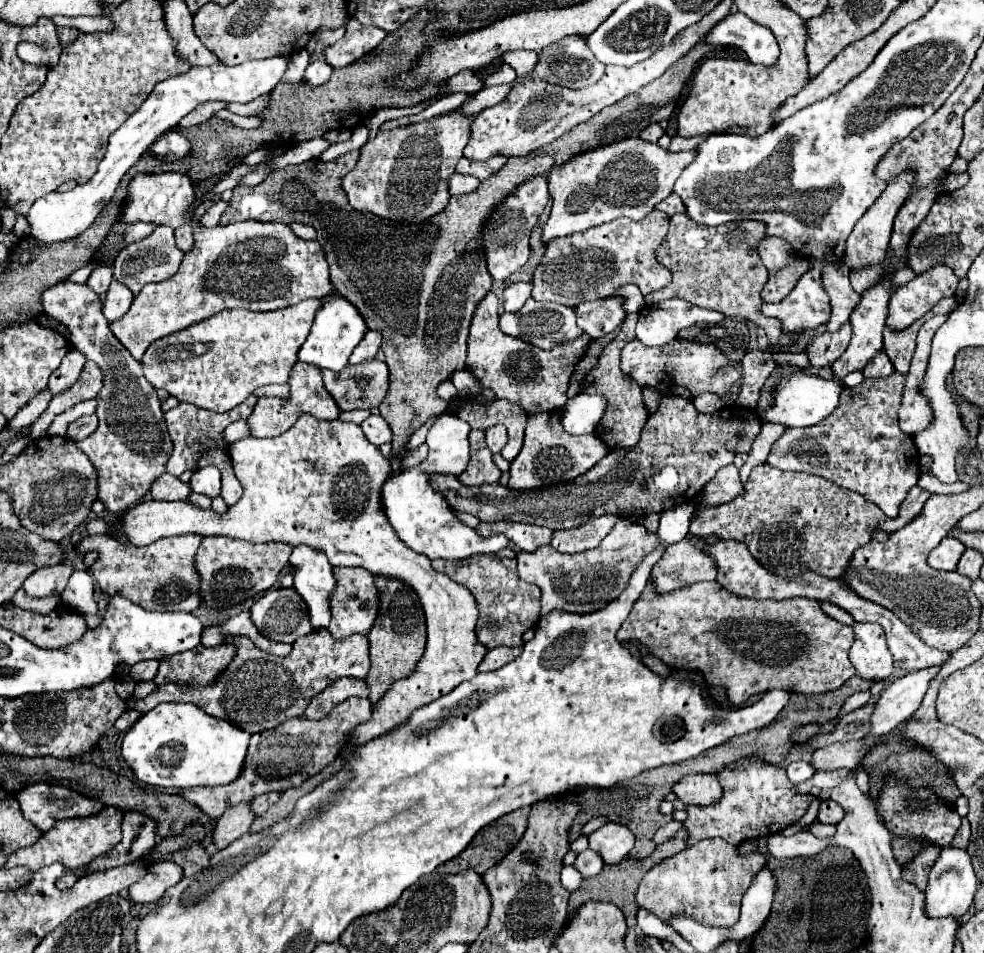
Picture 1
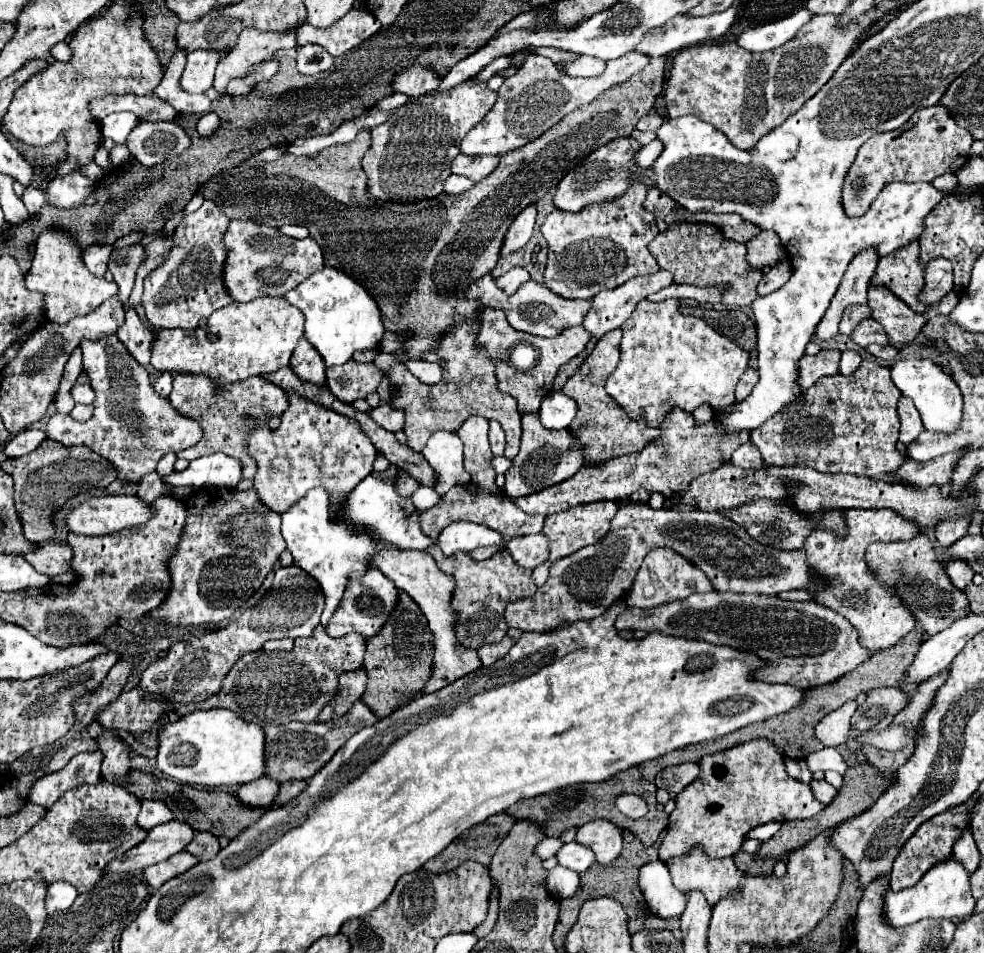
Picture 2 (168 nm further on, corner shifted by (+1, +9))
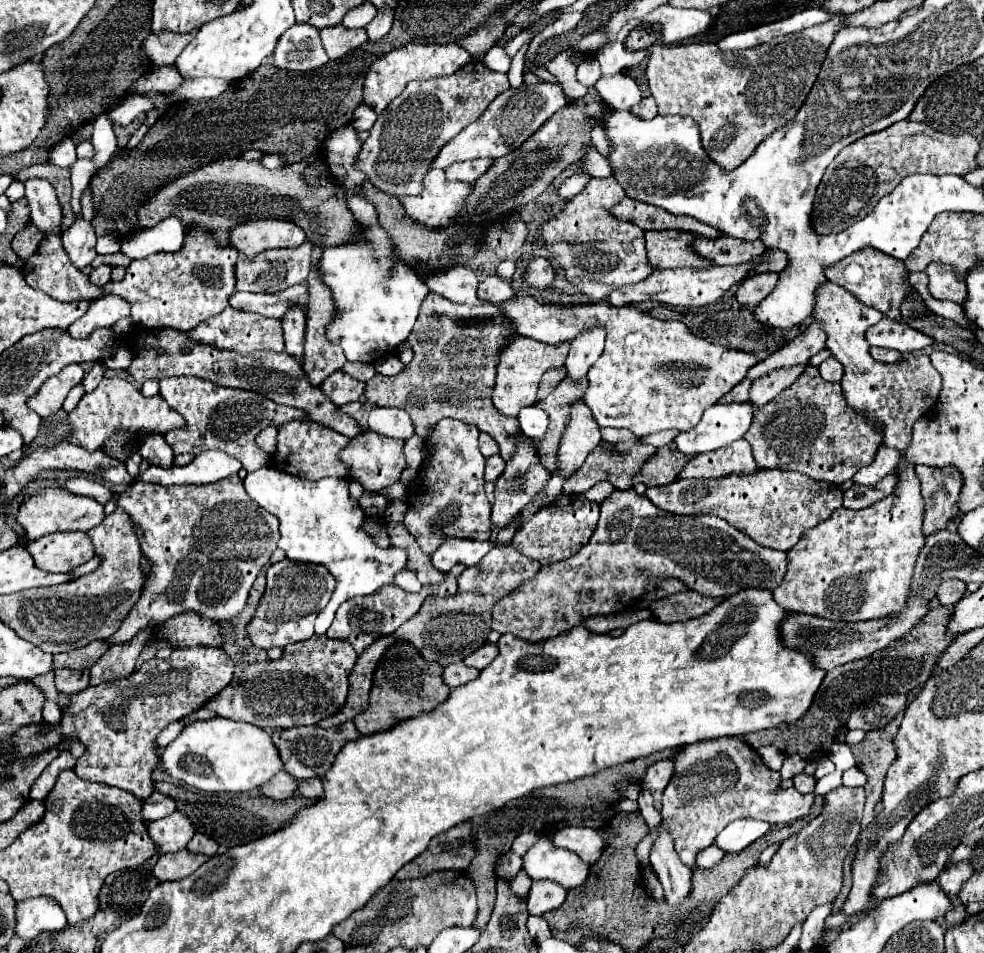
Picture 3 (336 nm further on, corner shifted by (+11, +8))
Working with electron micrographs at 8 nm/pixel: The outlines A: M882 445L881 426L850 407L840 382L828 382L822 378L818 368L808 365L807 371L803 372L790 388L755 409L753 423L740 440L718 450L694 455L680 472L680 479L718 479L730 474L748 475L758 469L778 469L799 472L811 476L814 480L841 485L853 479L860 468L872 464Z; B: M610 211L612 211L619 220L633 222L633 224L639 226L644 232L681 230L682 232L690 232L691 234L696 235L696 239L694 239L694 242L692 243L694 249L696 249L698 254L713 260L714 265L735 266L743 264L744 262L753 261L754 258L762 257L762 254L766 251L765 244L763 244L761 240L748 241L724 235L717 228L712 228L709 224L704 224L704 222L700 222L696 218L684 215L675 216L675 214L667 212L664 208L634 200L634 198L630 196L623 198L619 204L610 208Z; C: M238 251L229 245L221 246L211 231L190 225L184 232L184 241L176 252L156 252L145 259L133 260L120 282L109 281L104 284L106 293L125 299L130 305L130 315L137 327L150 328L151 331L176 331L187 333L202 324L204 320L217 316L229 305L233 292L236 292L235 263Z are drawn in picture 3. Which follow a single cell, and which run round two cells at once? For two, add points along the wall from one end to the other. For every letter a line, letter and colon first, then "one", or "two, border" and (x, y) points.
A: two, border (742, 438), (750, 446), (752, 458), (758, 468)
B: two, border (696, 235), (709, 239), (717, 239), (724, 235)
C: one

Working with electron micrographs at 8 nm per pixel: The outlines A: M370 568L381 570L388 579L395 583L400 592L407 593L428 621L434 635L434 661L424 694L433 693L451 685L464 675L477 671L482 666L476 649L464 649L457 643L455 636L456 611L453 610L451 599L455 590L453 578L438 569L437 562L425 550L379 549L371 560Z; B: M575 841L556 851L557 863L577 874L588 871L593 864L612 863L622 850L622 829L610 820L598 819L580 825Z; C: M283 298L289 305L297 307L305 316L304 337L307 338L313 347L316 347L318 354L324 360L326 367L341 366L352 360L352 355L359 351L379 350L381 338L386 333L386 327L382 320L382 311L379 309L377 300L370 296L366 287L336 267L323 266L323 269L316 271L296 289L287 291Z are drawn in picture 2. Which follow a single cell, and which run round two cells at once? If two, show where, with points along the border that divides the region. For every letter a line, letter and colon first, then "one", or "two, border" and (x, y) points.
A: one
B: two, border (574, 841), (586, 846), (592, 852), (596, 861)
C: one

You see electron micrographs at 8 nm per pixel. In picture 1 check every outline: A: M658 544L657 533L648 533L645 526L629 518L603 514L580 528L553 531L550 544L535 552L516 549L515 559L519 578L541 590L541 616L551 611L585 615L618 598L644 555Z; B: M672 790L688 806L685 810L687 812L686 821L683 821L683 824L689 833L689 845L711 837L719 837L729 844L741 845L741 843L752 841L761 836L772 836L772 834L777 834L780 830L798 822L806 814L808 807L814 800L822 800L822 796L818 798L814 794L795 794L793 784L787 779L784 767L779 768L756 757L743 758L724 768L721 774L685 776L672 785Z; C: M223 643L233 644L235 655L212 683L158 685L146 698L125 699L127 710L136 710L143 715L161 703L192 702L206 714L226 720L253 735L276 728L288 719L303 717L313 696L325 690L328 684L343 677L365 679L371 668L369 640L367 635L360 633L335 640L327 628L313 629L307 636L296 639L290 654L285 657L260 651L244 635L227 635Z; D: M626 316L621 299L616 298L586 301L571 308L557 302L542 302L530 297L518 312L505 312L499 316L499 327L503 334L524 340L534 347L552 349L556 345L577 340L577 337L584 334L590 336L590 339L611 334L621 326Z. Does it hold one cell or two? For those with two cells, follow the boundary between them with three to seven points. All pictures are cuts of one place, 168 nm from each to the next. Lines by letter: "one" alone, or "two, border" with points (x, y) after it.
A: two, border (618, 518), (599, 543), (591, 549), (576, 553), (561, 553), (550, 543)
B: two, border (717, 775), (718, 782), (721, 785), (721, 797), (710, 805), (688, 806)
C: one
D: two, border (575, 308), (576, 324), (585, 333)

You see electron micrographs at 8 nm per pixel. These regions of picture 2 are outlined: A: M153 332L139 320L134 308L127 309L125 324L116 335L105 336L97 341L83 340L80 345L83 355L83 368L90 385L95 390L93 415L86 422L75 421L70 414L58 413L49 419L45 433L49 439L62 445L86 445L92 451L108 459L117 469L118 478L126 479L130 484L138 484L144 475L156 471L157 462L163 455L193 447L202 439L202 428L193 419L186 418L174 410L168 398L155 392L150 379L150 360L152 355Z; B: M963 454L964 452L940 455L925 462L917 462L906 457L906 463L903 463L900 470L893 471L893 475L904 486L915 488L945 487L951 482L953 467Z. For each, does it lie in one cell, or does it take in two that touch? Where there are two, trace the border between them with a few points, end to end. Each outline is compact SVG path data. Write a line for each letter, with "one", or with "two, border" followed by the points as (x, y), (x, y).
A: two, border (116, 335), (128, 353), (148, 368)
B: one

